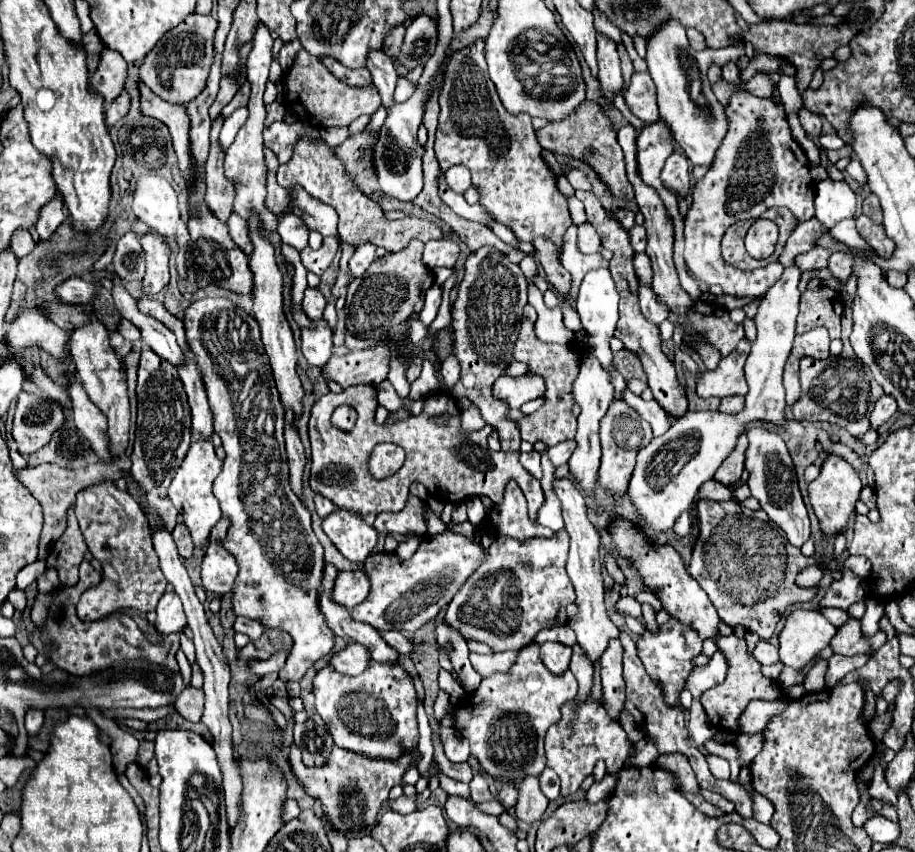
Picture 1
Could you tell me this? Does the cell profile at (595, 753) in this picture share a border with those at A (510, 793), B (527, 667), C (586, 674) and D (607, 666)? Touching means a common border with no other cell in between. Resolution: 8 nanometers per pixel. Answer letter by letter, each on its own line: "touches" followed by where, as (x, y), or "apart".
A: apart
B: touches (548, 729)
C: touches (581, 701)
D: touches (608, 713)

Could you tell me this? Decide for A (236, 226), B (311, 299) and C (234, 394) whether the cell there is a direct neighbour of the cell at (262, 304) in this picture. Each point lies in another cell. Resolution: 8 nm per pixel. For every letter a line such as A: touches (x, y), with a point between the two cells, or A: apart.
A: touches (250, 237)
B: apart
C: touches (268, 360)

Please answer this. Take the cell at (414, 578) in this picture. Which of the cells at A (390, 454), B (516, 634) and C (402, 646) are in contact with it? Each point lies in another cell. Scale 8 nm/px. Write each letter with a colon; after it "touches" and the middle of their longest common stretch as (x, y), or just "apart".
A: apart
B: touches (465, 581)
C: touches (394, 630)

